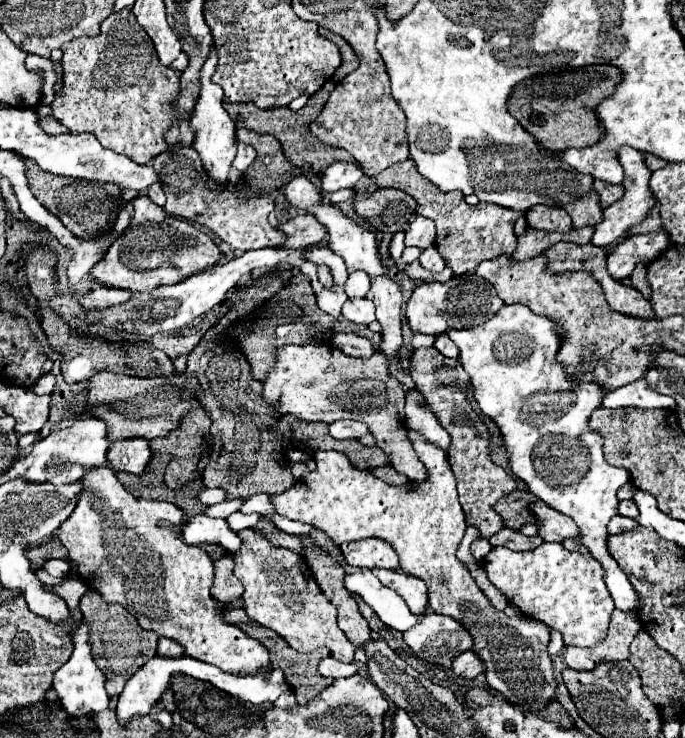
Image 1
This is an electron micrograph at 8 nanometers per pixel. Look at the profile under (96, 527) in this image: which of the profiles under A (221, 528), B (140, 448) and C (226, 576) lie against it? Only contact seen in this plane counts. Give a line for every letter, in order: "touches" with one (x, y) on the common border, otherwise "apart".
A: touches (181, 536)
B: touches (110, 467)
C: touches (211, 588)

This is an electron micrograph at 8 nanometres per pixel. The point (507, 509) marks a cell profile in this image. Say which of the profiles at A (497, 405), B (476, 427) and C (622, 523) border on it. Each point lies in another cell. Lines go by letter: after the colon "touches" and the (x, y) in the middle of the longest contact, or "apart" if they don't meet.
A: touches (533, 494)
B: touches (496, 503)
C: apart

